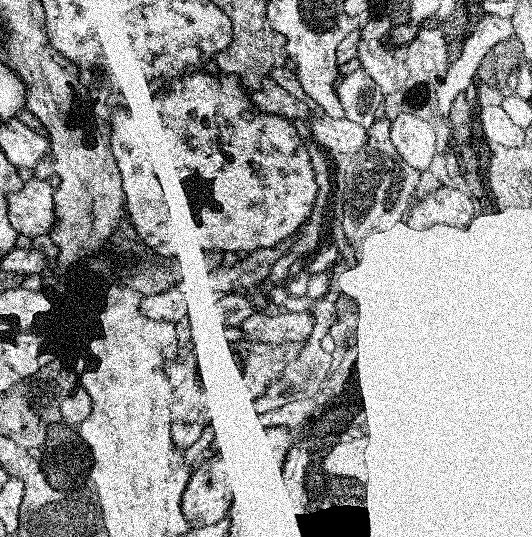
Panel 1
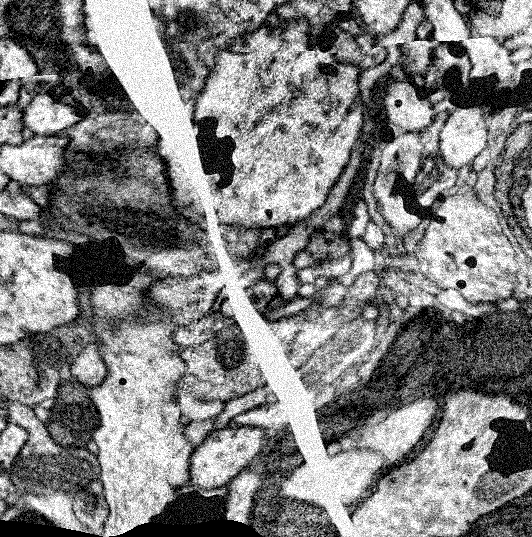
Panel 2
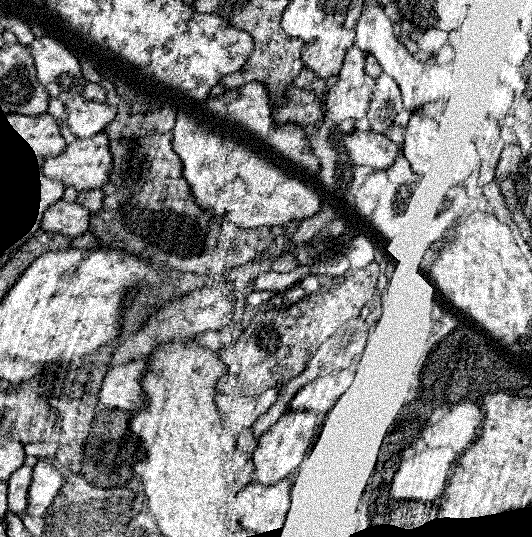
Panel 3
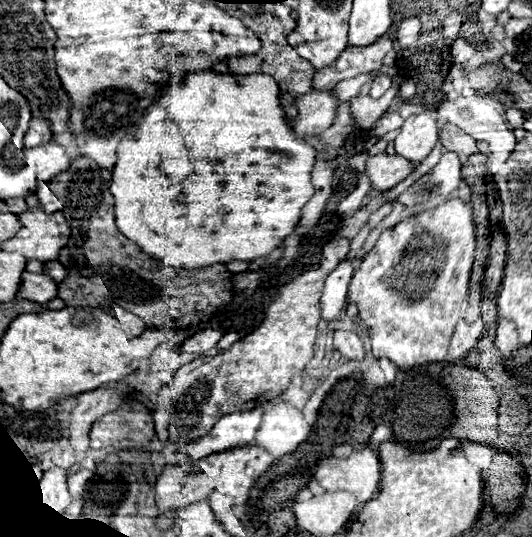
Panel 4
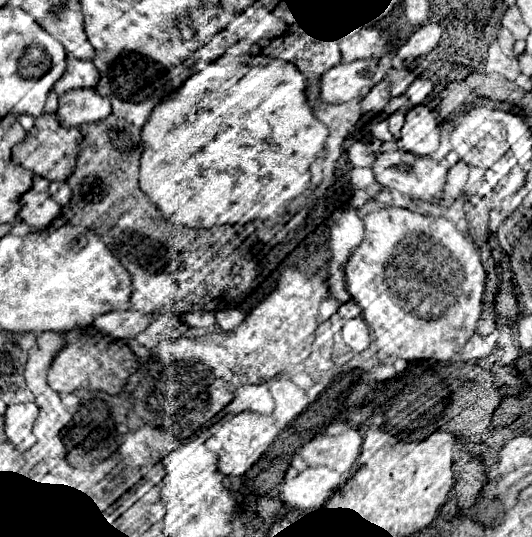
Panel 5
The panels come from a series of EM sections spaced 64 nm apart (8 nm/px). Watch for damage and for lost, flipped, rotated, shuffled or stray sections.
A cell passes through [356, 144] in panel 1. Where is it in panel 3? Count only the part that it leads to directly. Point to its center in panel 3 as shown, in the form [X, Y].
[372, 149]

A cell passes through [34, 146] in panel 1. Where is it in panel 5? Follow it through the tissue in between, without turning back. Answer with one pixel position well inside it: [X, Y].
[76, 109]

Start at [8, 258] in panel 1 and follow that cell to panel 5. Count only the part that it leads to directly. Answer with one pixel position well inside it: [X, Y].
[37, 210]

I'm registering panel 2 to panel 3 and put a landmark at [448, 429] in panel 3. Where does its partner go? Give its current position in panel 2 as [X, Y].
[385, 433]

